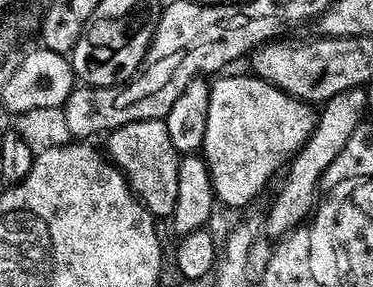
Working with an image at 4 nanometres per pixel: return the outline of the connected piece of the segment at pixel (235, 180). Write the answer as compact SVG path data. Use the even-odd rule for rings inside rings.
M251 73L228 74L213 78L210 83L209 112L206 116L202 158L208 166L217 200L228 207L244 207L267 185L268 178L281 166L280 171L311 137L312 130L316 127L318 111L313 104L295 99L290 93L267 83L265 79L256 78Z

